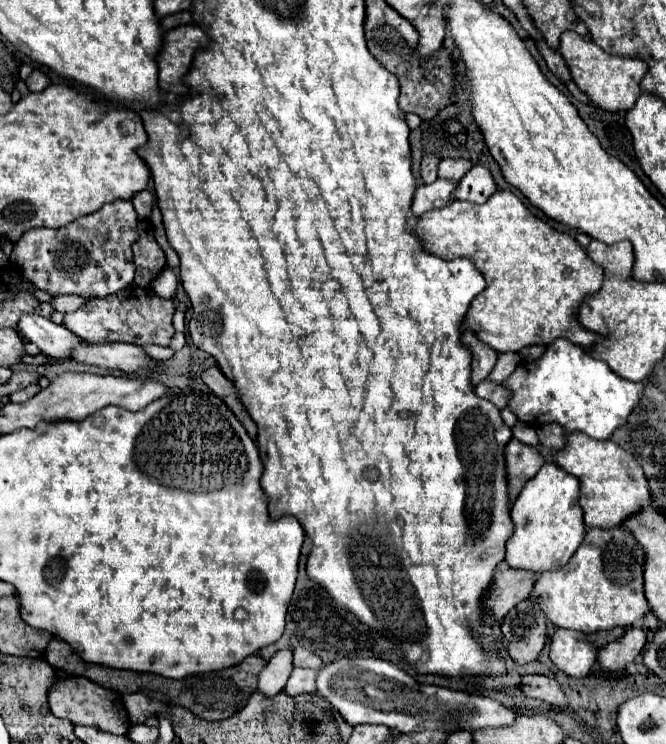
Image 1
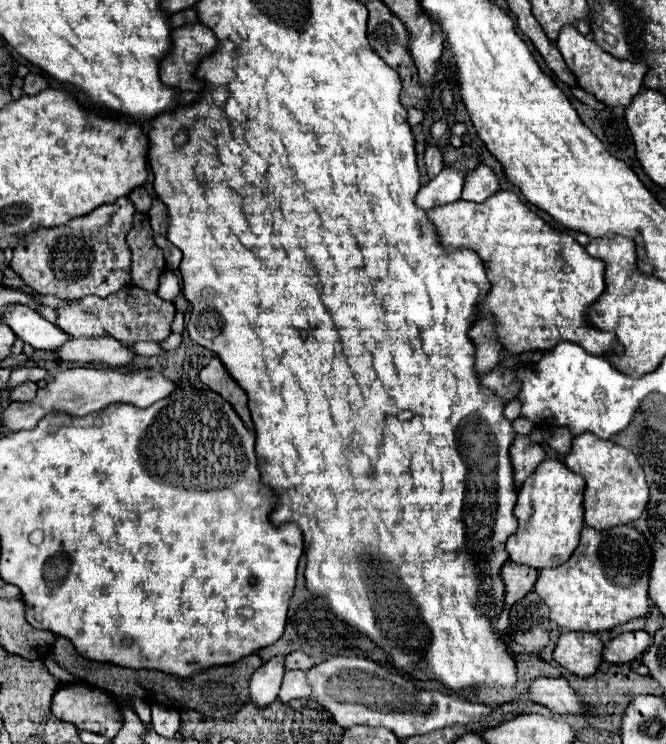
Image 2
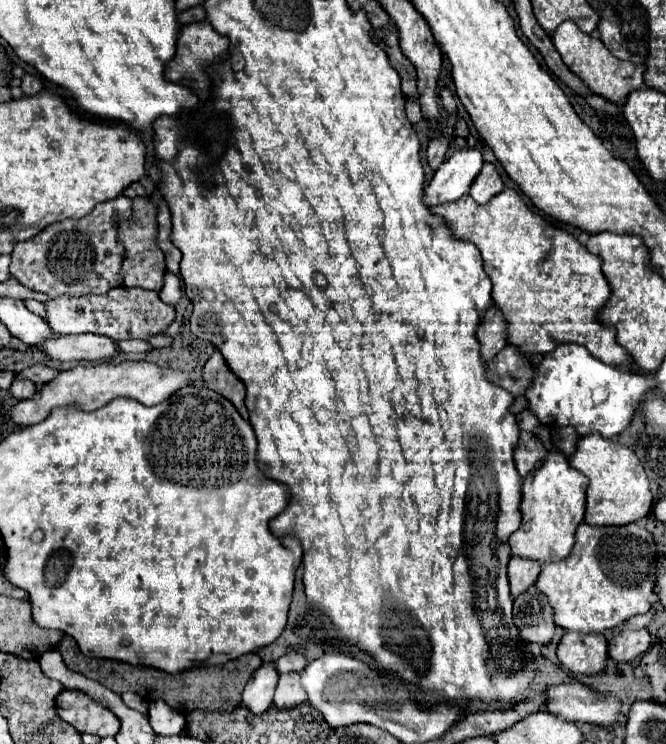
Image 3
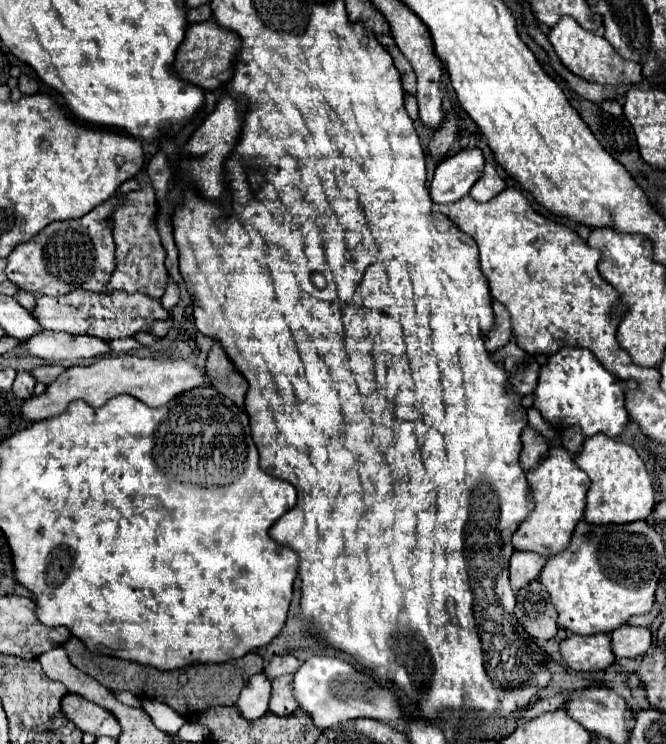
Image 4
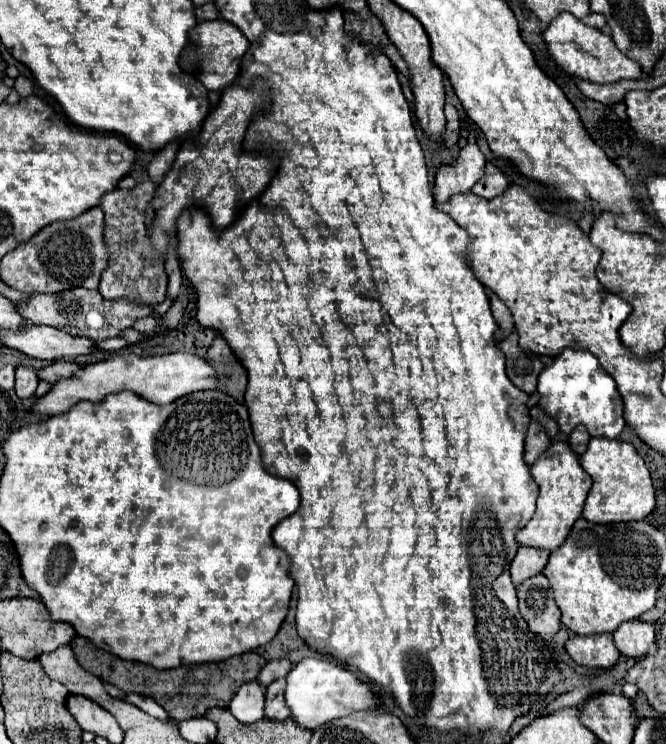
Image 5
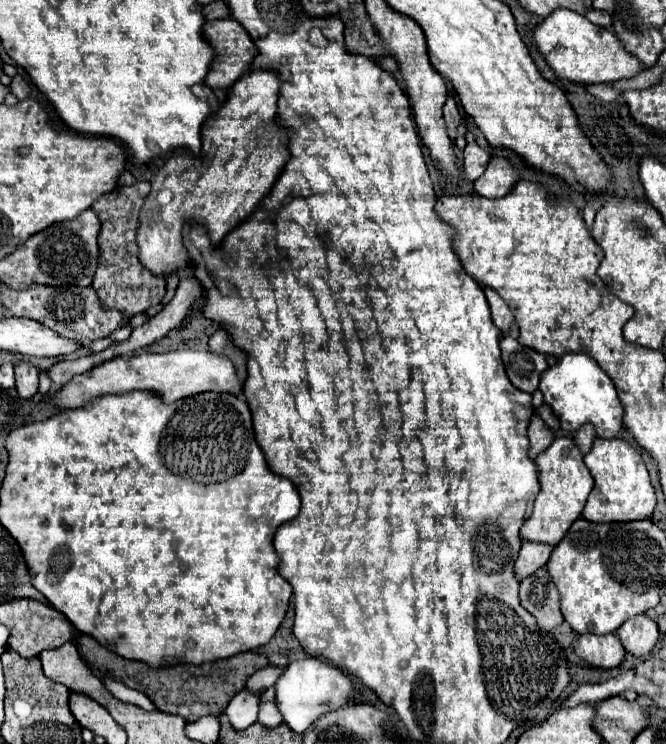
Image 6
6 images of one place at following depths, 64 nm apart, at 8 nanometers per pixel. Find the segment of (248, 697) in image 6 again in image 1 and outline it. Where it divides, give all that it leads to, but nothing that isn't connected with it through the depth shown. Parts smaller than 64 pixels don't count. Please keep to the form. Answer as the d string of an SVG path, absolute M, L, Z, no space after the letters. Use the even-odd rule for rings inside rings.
M286 648L276 652L258 678L258 690L266 696L276 696L276 692L284 690L284 684L288 682L292 670L292 650Z

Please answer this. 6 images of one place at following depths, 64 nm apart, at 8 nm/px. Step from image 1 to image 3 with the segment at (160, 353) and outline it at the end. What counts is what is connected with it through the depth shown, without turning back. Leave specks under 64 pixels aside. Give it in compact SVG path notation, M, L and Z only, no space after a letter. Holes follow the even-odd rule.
M124 340L118 344L122 352L150 352L152 350L150 342L144 342L144 340Z

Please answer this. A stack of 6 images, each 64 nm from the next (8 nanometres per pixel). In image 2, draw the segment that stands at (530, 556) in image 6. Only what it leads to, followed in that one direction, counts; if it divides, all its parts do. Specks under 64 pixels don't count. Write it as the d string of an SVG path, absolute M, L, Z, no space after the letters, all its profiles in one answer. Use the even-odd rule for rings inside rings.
M506 562L504 568L500 570L500 576L506 586L504 604L510 608L514 602L524 598L528 594L528 590L534 588L536 578L538 578L538 570L534 570L530 566L518 566L514 562Z

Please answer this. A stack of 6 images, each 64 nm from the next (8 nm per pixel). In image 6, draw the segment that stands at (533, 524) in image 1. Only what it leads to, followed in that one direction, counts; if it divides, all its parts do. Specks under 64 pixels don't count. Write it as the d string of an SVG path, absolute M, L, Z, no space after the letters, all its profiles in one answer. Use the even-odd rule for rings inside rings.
M566 436L556 438L550 444L550 448L546 448L540 456L536 456L534 464L540 478L540 494L536 496L532 516L520 528L520 538L526 542L542 542L556 546L568 532L570 524L580 518L586 498L594 486L594 478L584 466L580 450L572 442L572 438Z

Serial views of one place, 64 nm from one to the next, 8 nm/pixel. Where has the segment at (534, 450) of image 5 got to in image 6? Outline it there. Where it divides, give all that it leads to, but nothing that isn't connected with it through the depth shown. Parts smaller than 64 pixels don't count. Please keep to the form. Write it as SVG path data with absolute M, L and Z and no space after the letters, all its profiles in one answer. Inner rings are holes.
M538 414L532 416L530 420L530 426L528 426L528 440L530 440L530 452L528 456L534 460L540 452L544 452L552 440L554 440L554 434L550 432L550 428L540 420Z

